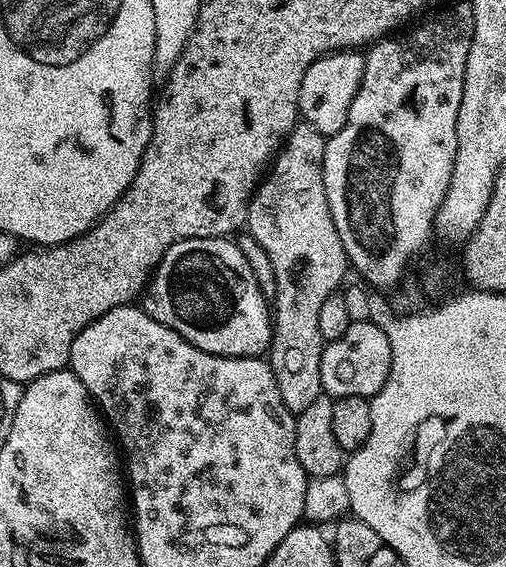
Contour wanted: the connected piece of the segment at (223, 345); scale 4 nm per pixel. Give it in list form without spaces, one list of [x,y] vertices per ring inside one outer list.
[[[191,238],[172,244],[157,263],[143,296],[143,307],[148,316],[155,318],[155,322],[175,330],[207,354],[261,358],[268,353],[273,342],[270,301],[259,290],[259,282],[255,282],[255,274],[251,274],[247,258],[243,258],[239,246],[229,238]]]

